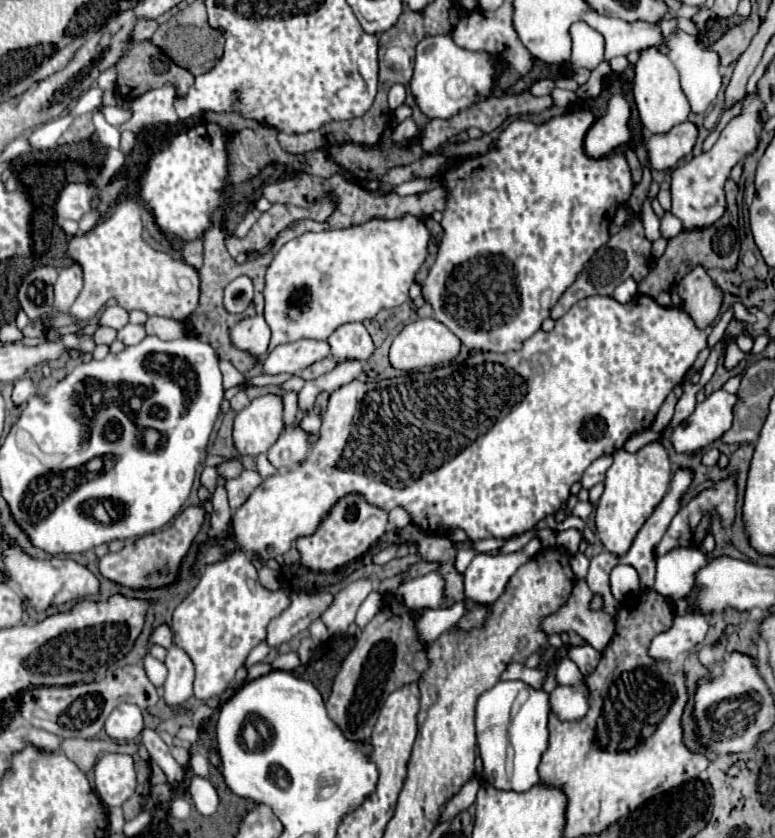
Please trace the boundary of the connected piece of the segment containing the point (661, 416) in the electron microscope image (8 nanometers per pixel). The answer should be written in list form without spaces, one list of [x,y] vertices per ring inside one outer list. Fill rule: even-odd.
[[[683,383],[677,385],[677,387],[675,387],[675,389],[671,391],[667,399],[659,409],[655,421],[652,425],[652,430],[656,433],[661,433],[671,421],[674,414],[675,405],[683,392],[682,387]]]

